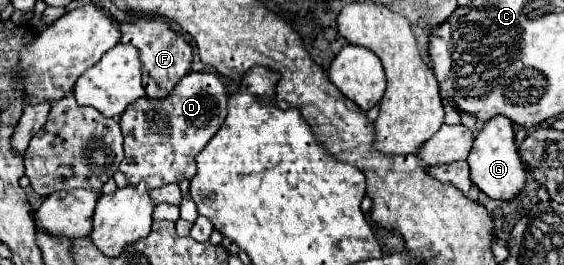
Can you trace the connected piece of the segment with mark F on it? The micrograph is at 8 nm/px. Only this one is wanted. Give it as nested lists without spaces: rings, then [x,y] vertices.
[[[141,18],[133,24],[123,22],[123,24],[119,24],[119,30],[123,34],[121,42],[131,44],[141,52],[143,86],[147,90],[147,96],[153,100],[167,98],[173,92],[173,88],[179,84],[179,80],[185,74],[189,74],[189,70],[191,70],[193,50],[189,46],[189,42],[181,34],[173,32],[165,20],[155,20],[155,18],[151,18],[151,20]]]

